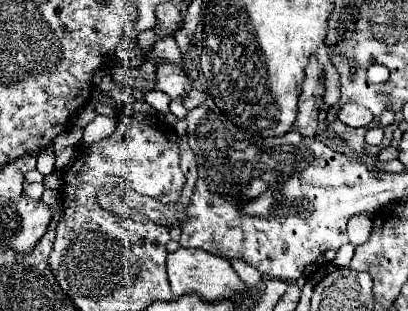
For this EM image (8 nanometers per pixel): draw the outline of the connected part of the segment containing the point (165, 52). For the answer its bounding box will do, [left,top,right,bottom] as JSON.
[146,37,180,63]

